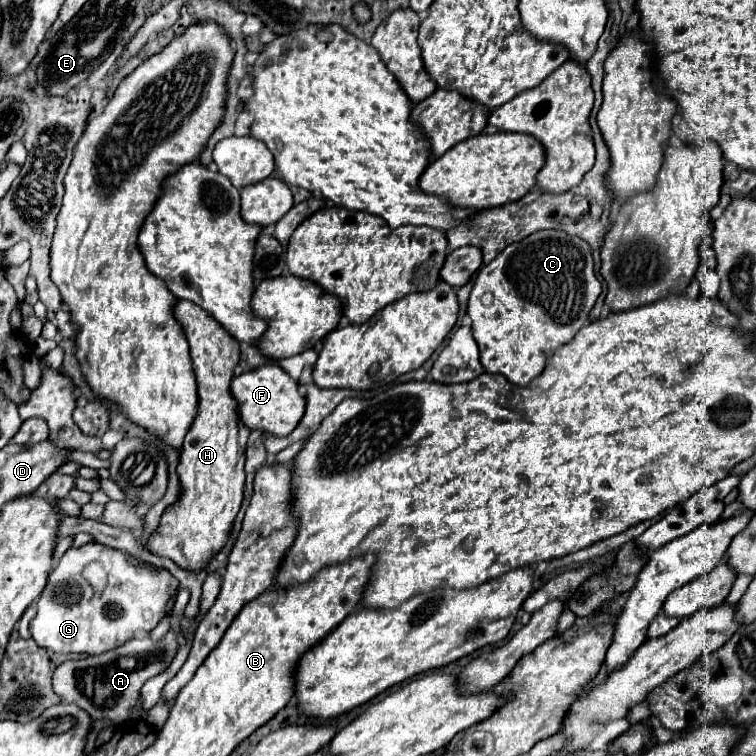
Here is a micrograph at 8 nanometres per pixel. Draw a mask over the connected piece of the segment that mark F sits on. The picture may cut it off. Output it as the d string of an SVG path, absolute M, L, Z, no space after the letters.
M265 363L263 367L237 375L231 381L231 393L239 403L241 421L249 429L257 429L269 435L289 435L305 413L305 399L299 395L297 383L277 363Z

